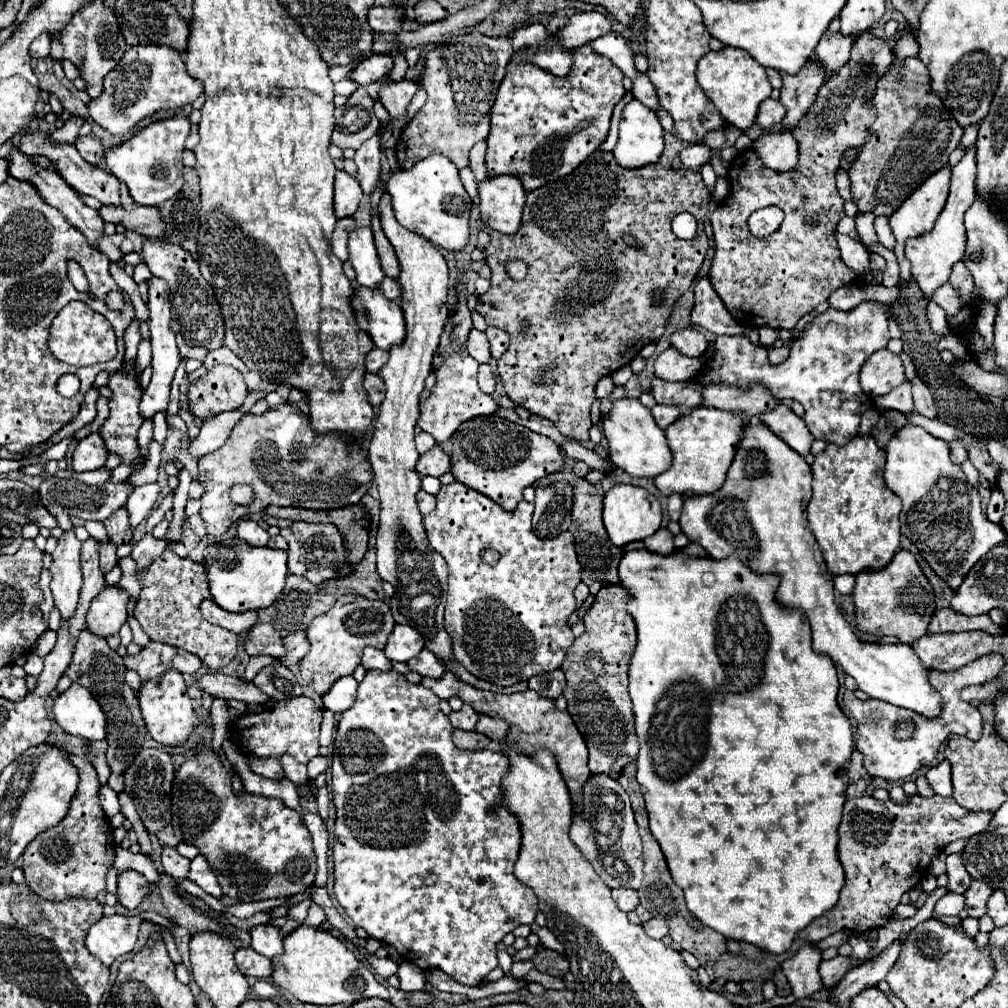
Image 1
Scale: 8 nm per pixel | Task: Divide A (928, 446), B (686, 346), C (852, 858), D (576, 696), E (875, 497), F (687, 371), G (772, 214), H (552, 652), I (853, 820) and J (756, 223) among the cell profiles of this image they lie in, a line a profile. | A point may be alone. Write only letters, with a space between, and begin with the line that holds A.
A
B
C I
D
E
F
G J
H

